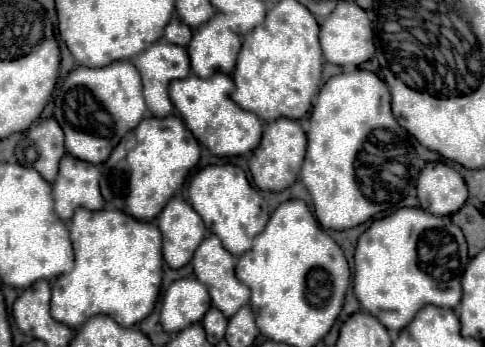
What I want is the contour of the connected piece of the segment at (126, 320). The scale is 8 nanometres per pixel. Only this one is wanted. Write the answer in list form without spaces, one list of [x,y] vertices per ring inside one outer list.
[[[76,209],[68,223],[72,247],[74,247],[74,269],[54,279],[52,283],[52,317],[68,327],[80,327],[94,315],[110,315],[116,323],[132,327],[142,321],[160,296],[162,286],[162,237],[160,229],[150,221],[136,221],[118,209],[88,211]]]

